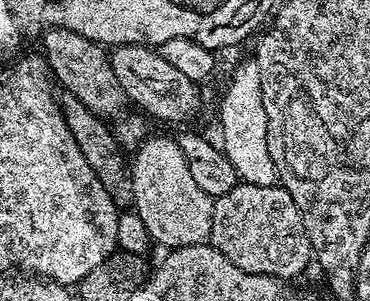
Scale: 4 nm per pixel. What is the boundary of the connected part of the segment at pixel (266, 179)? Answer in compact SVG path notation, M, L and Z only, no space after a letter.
M254 59L238 66L220 103L222 125L222 150L245 183L270 186L277 182L276 166L266 144L266 113L261 97L261 71Z

